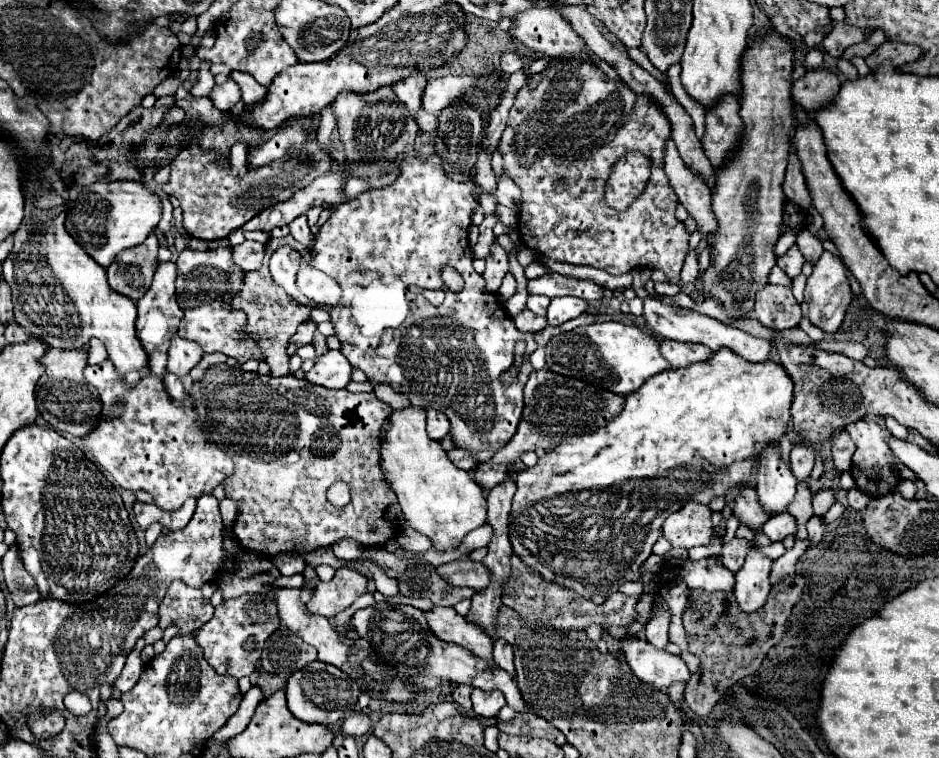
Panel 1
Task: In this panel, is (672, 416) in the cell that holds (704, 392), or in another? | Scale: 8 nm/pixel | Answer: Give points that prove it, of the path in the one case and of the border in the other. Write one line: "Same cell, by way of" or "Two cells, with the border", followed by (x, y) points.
Same cell, by way of (689, 400)

